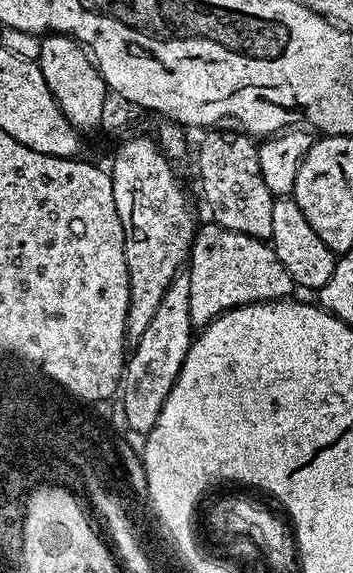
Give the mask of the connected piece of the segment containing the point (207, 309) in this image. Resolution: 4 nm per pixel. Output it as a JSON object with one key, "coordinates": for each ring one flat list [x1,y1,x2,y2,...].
{"coordinates":[[213,220,207,221,207,226,199,225,194,231,188,273,188,308,190,324,194,328,206,326,219,314,237,306,289,299,293,295,290,293,295,293,296,290,292,276,288,276,288,268,280,264,269,241,244,236,244,232,232,232,228,228,217,226]]}

